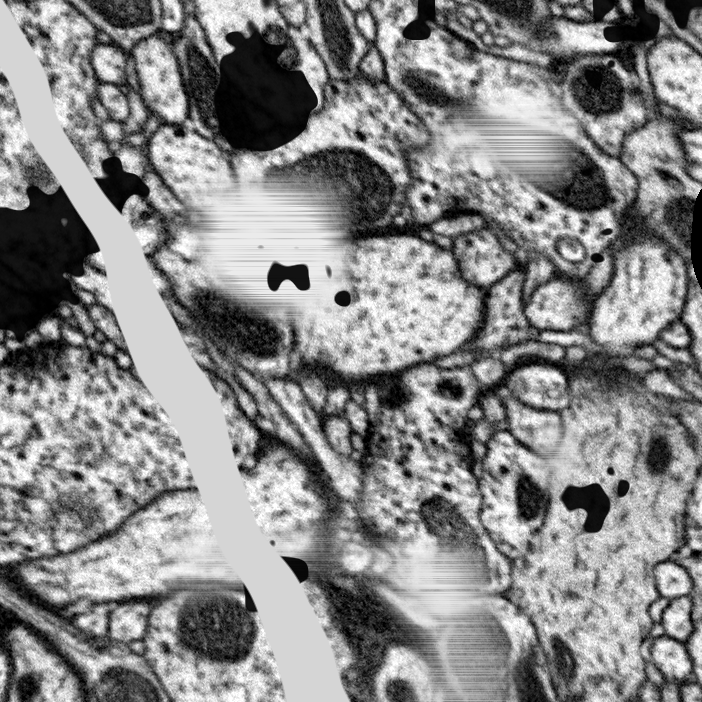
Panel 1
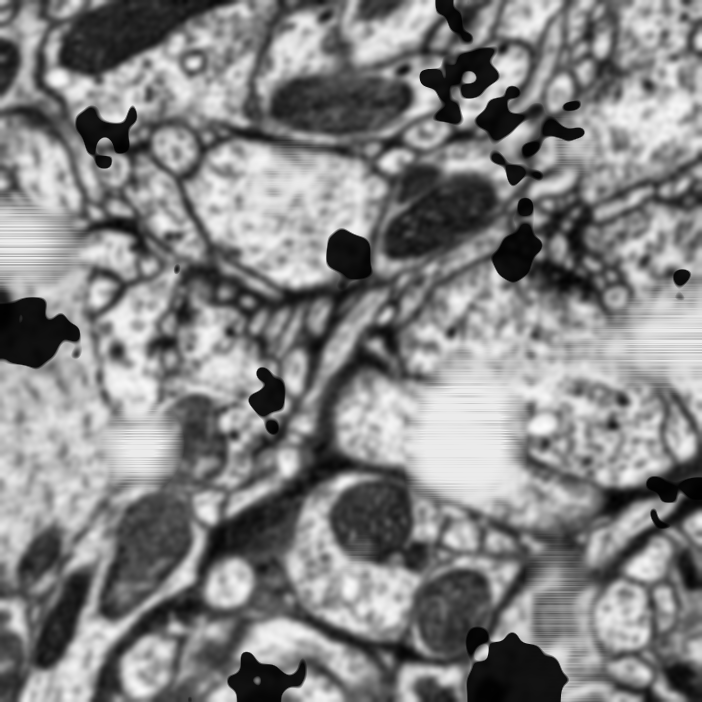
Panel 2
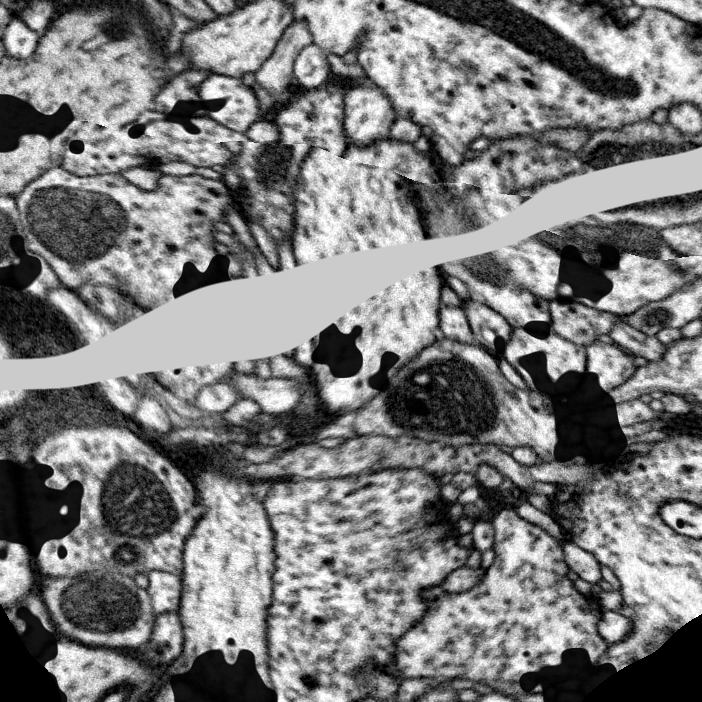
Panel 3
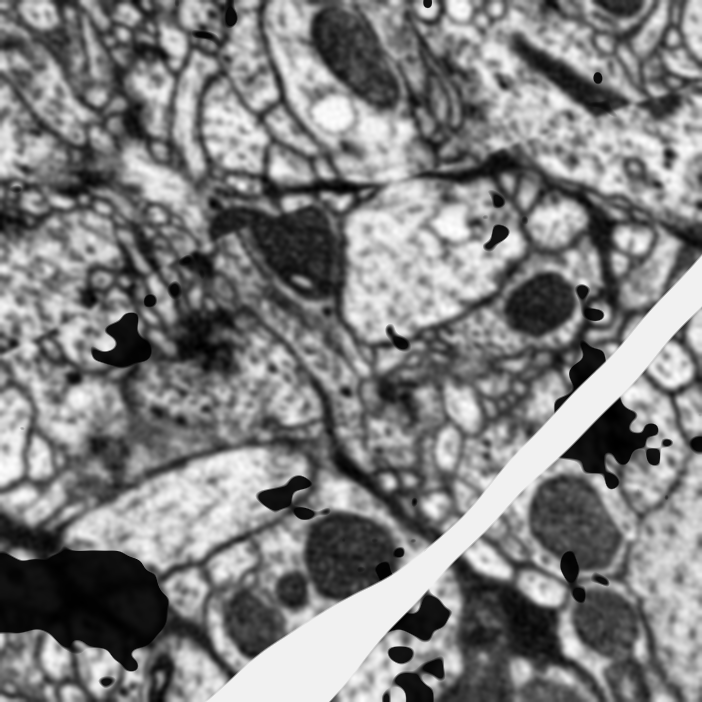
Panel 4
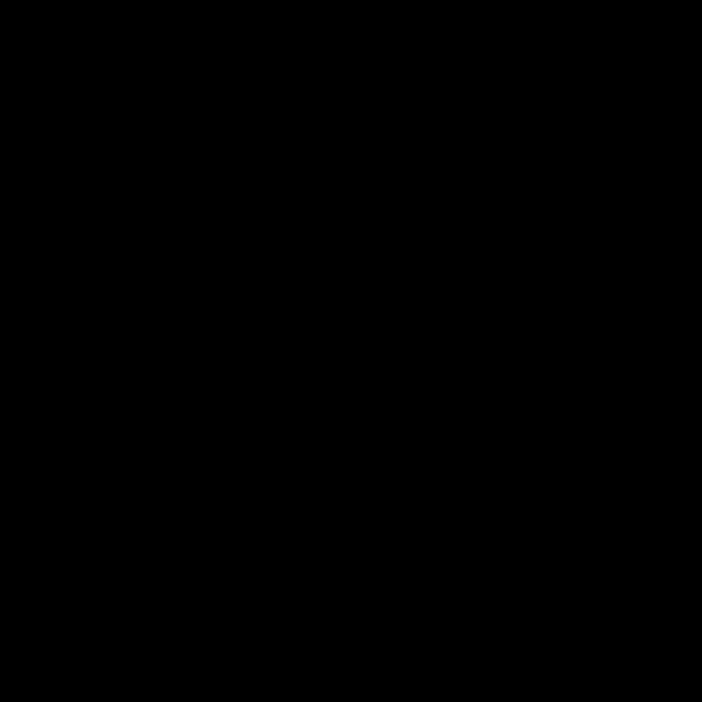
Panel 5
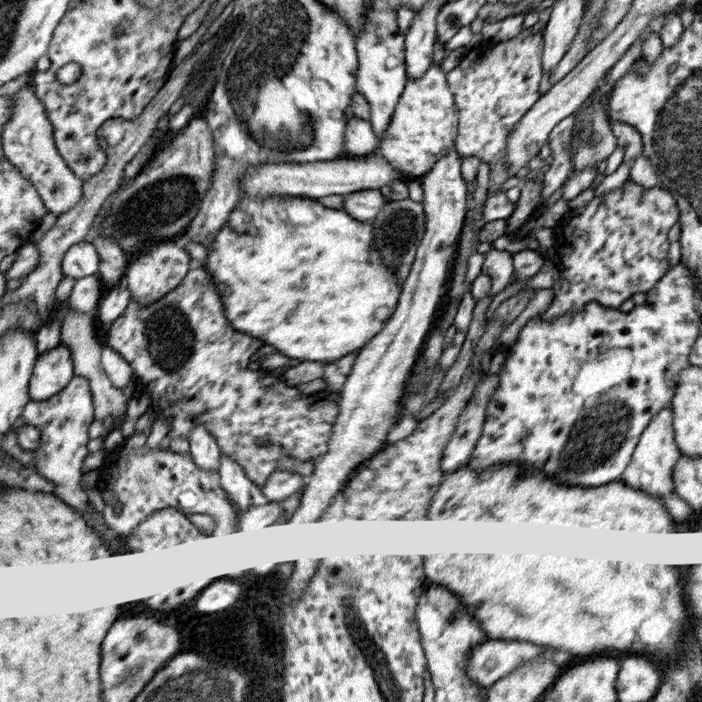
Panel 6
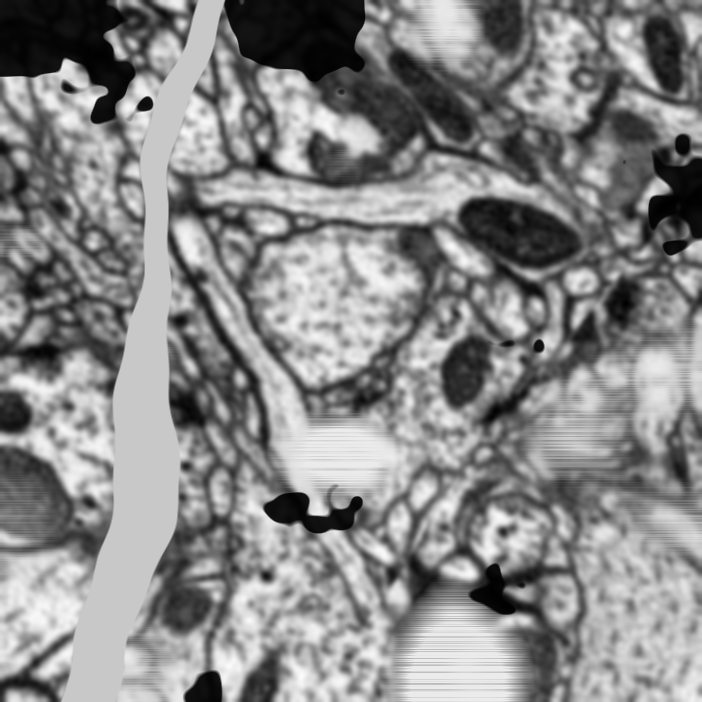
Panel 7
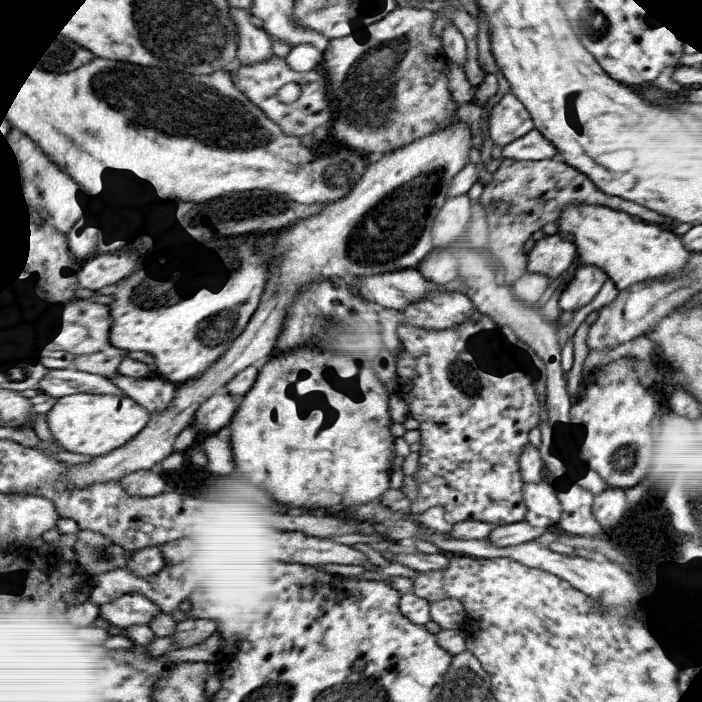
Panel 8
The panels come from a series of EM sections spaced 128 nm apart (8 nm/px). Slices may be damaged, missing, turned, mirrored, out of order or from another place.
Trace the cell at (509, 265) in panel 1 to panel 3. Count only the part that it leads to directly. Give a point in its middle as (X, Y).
(368, 114)

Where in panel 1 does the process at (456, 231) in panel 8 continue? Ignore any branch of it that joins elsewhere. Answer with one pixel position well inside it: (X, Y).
(557, 305)

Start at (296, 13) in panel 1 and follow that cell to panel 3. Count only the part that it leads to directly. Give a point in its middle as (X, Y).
(691, 241)

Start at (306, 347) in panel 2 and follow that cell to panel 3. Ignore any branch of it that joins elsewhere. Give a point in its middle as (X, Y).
(215, 398)

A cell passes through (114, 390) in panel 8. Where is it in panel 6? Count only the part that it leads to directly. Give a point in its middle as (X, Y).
(419, 48)

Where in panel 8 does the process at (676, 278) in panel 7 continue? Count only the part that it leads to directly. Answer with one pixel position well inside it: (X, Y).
(533, 146)

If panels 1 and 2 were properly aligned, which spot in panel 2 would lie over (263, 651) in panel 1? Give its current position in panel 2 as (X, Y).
(322, 533)

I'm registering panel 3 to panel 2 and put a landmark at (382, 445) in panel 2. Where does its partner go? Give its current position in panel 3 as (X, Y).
(201, 491)

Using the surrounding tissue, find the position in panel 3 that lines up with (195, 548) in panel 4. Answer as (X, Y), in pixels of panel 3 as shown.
(188, 628)

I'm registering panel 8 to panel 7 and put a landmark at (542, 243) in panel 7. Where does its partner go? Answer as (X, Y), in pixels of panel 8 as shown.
(404, 220)

